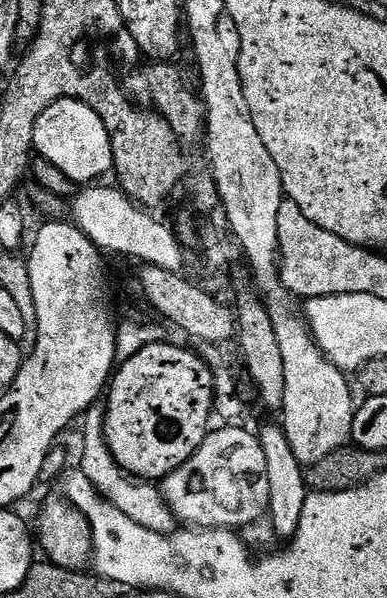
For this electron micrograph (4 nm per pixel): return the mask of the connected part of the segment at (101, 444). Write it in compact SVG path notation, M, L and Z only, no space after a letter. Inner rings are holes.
M98 405L90 407L84 413L84 441L82 443L82 461L79 468L91 481L94 488L110 503L116 505L126 516L131 517L137 524L145 528L160 532L162 535L171 535L179 530L180 523L174 511L166 503L161 490L152 483L141 483L132 480L111 455L110 446L106 441L105 410Z

